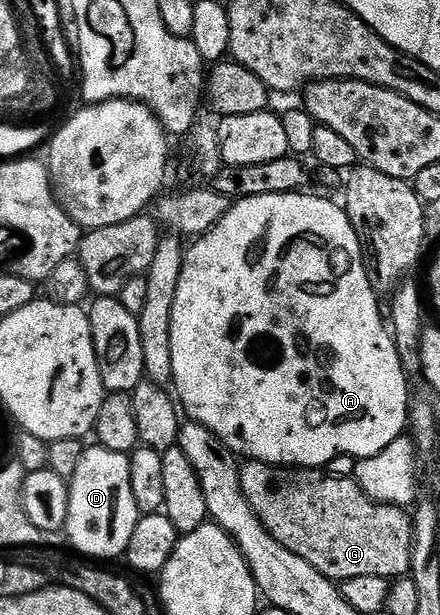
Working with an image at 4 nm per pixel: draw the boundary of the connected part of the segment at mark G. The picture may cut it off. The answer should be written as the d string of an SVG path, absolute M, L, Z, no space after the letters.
M255 462L254 480L245 484L244 494L264 529L284 549L312 565L324 578L345 581L352 577L380 577L387 581L410 571L411 520L406 511L393 505L379 505L362 494L353 478L337 479L318 469L287 469Z

